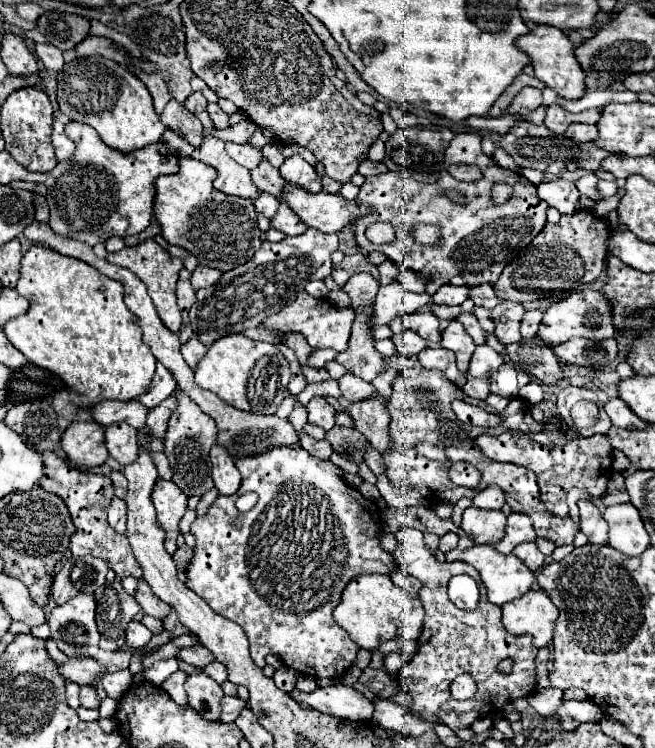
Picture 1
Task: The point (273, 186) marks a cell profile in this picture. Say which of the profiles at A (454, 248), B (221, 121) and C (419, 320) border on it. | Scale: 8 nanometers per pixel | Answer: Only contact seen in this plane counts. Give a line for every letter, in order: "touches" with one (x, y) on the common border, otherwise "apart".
A: apart
B: apart
C: apart

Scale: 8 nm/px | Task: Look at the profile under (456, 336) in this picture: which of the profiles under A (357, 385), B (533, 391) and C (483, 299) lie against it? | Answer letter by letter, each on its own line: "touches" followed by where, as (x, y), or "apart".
A: apart
B: apart
C: apart

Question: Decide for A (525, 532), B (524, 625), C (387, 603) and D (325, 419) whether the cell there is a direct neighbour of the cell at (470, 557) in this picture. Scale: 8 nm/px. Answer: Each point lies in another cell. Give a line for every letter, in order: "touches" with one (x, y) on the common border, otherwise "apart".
A: touches (502, 553)
B: touches (517, 598)
C: apart
D: apart

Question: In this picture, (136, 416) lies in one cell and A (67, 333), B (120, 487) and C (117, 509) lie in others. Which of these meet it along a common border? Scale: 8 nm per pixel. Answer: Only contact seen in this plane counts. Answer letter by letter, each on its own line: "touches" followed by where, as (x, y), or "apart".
A: touches (113, 400)
B: apart
C: apart

